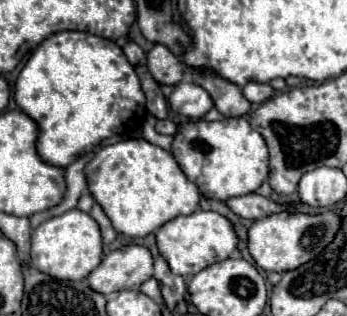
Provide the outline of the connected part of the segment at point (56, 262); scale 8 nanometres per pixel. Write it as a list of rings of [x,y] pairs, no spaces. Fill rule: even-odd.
[[[77,208],[55,216],[35,228],[31,234],[31,264],[57,280],[83,280],[101,262],[103,244],[97,222]]]

